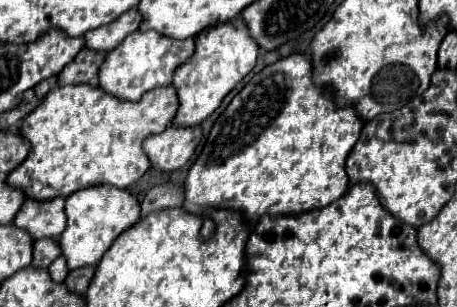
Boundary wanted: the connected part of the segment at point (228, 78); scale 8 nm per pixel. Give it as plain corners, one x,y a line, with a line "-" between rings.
240,17
238,23
228,21
198,33
194,55
174,71
172,85
178,91
180,107
172,125
194,127
200,121
204,121
220,105
220,101
232,91
232,87
252,71
252,67
256,65
256,57
258,57
258,45
248,35
246,25
242,23

